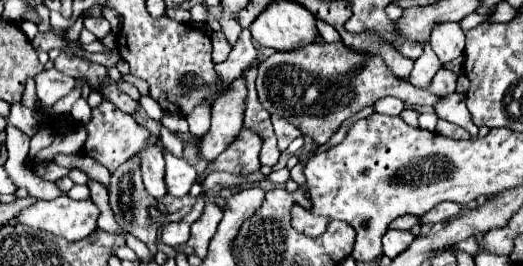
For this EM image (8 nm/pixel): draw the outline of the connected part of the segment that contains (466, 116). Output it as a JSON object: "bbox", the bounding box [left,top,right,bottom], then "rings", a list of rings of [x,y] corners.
{"bbox":[436,94,478,138],"rings":[[[460,94],[444,96],[436,104],[436,114],[438,114],[438,118],[444,118],[444,120],[448,120],[452,124],[458,124],[458,126],[466,128],[472,138],[478,136],[478,126],[474,126],[472,118],[470,118],[470,112],[464,106],[464,96],[460,96]]]}

